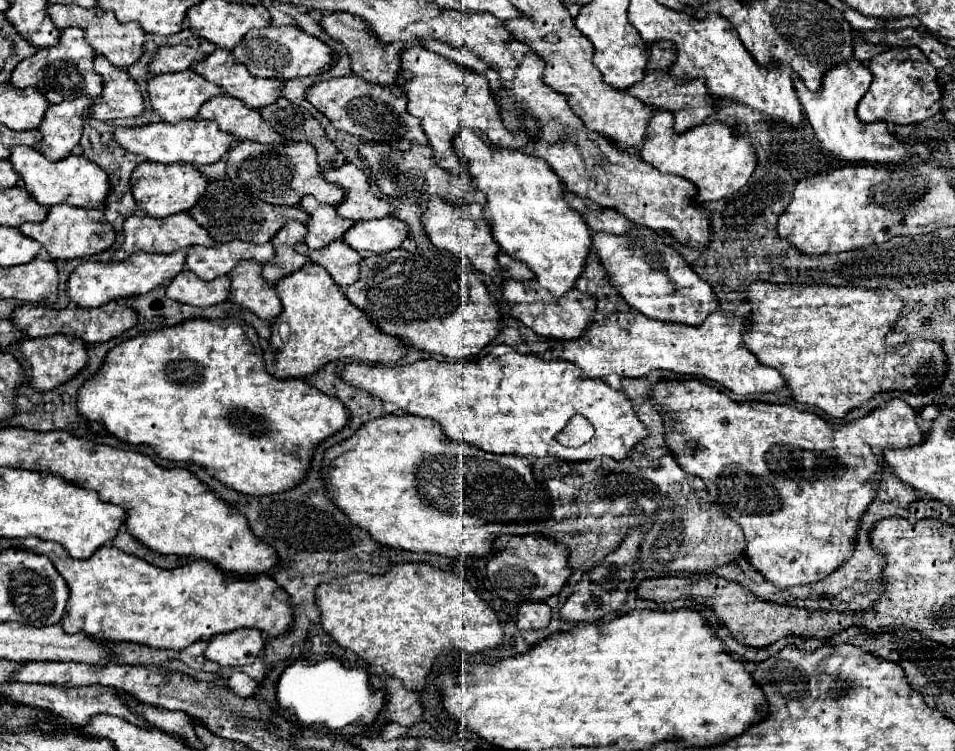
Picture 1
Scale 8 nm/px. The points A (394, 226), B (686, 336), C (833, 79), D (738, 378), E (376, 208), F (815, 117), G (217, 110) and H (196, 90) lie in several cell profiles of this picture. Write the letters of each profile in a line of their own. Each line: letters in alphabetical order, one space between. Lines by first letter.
A
B D
C F
E
G
H

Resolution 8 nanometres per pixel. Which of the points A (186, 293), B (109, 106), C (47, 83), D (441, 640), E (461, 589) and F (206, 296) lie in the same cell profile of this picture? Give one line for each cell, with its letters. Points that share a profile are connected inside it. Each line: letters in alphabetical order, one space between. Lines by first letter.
A F
B
C
D E

